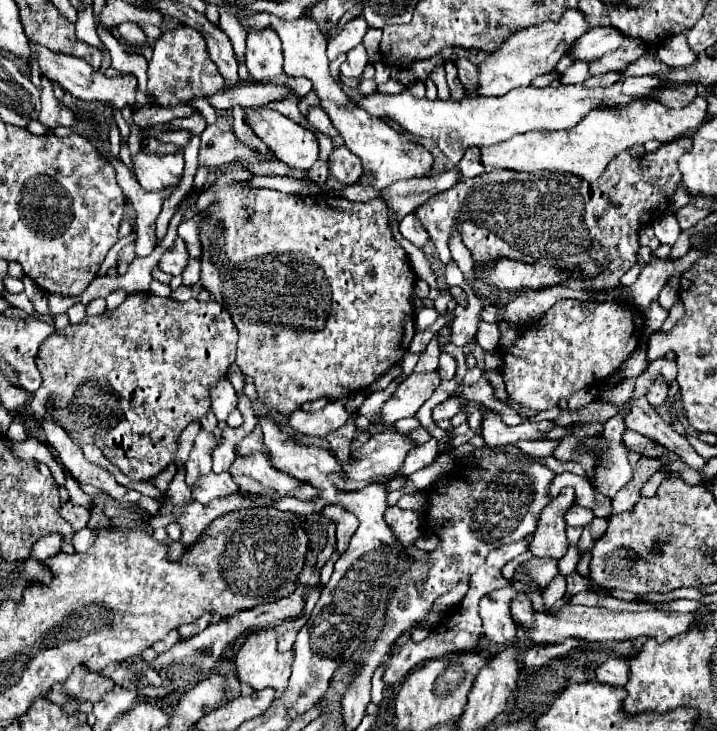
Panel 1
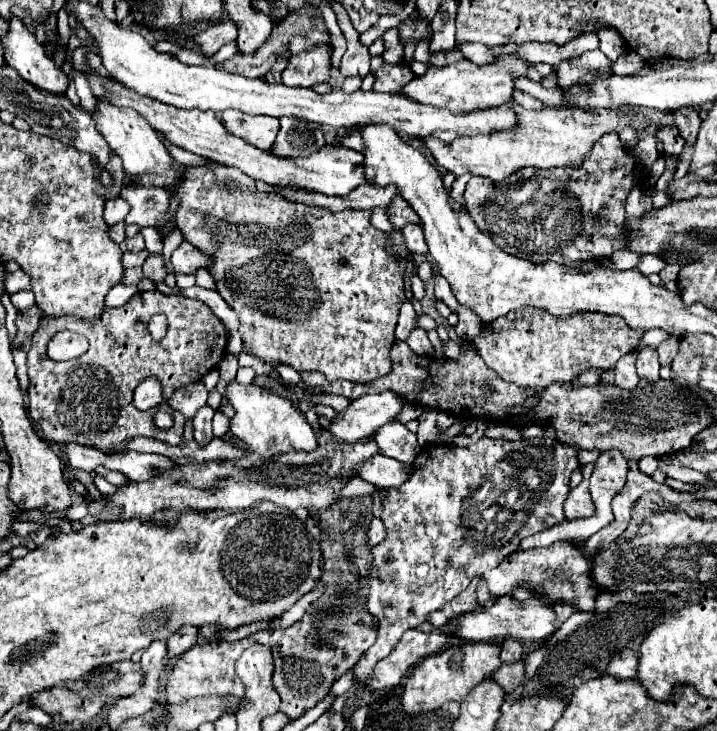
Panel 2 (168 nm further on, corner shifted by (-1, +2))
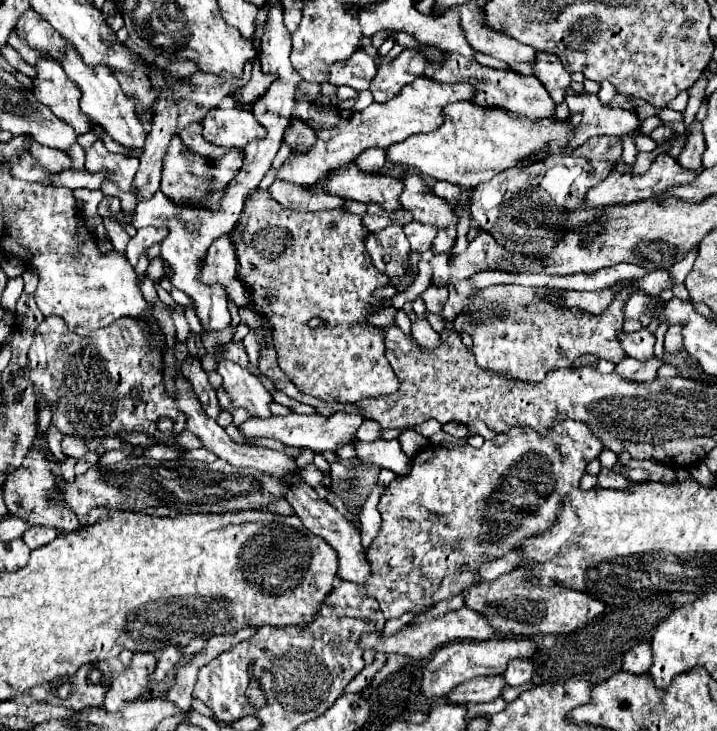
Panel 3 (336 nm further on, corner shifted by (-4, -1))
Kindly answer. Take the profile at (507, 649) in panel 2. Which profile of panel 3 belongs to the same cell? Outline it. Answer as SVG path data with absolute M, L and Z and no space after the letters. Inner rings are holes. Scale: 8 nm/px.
M514 659L514 661L508 665L508 669L506 669L506 673L504 673L504 679L506 679L508 685L518 687L518 685L528 683L528 681L532 679L532 673L534 673L532 661L522 661L522 659L516 661L516 659Z

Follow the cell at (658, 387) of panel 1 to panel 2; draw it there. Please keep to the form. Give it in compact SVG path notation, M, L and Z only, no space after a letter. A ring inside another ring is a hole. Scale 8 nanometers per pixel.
M643 348L637 354L637 374L649 382L657 382L659 380L659 360L657 360L657 352L653 348Z

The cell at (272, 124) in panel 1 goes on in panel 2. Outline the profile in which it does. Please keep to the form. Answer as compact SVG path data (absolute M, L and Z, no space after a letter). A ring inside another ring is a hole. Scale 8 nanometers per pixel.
M225 110L221 120L229 134L235 134L261 150L269 150L279 132L279 118L275 116L245 116L237 110Z

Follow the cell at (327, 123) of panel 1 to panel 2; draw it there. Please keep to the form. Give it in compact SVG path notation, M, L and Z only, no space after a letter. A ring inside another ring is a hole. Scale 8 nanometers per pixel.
M337 128L337 136L341 136L341 144L345 148L353 148L357 152L363 152L365 146L363 146L363 138L357 130L349 130L349 128Z

